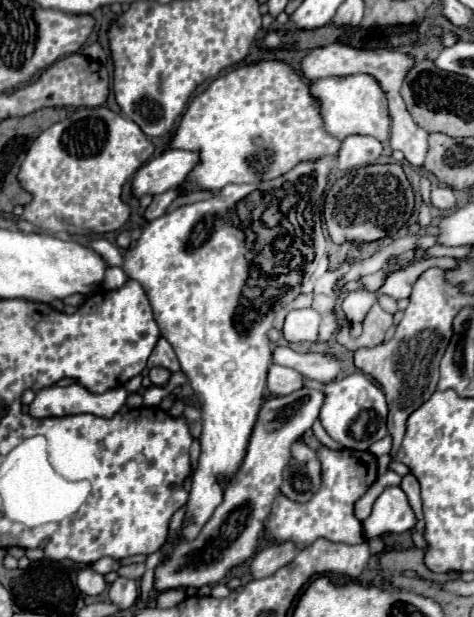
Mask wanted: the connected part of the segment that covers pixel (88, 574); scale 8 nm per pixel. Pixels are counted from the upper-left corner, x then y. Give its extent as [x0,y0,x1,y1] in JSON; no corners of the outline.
[78,567,108,595]

